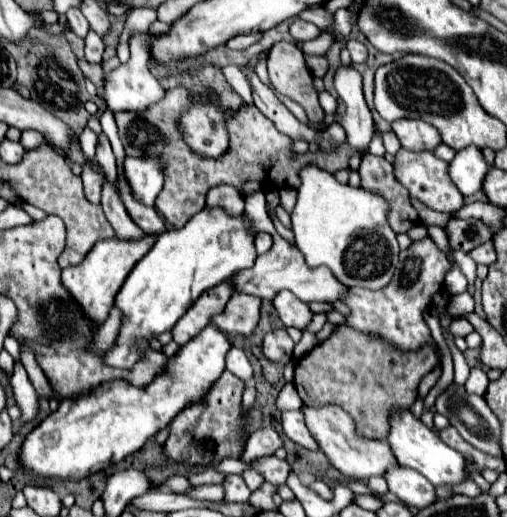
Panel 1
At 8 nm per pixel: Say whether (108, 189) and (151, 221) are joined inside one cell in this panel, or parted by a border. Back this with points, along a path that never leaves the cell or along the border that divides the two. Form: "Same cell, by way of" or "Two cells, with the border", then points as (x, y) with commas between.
Two cells, with the border (119, 194), (129, 216), (133, 218), (133, 222), (136, 222), (148, 235)

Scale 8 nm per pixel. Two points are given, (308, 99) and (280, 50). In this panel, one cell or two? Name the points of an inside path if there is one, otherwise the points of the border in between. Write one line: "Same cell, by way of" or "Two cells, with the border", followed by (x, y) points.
Same cell, by way of (284, 78)

